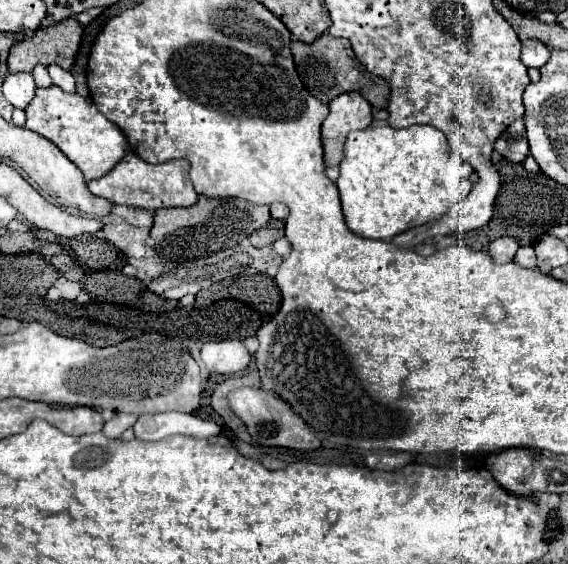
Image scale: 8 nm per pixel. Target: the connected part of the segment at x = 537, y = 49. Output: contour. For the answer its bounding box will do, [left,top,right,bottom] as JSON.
[522,39,550,67]

